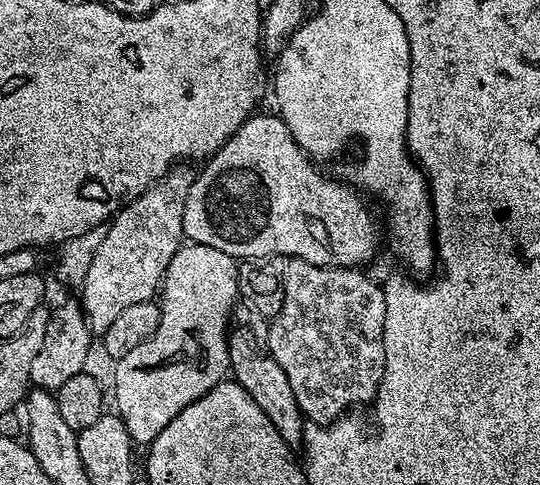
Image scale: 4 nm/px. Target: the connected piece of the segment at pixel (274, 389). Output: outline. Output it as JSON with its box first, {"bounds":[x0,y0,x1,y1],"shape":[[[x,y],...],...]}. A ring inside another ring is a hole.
{"bounds":[229,338,307,449],"shape":[[[234,338],[229,344],[229,361],[231,364],[232,378],[247,393],[251,393],[251,401],[271,417],[271,425],[279,429],[279,437],[287,441],[287,445],[297,449],[304,444],[305,428],[307,420],[303,412],[299,409],[299,401],[295,401],[295,389],[291,389],[291,381],[287,381],[287,373],[279,369],[279,361],[275,361],[273,356],[259,349],[258,344],[248,338]]]}

